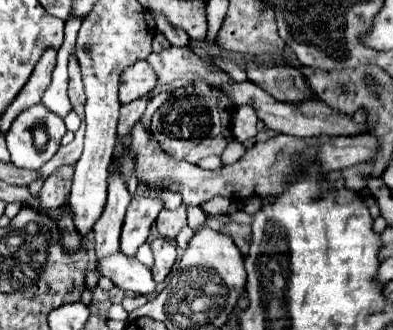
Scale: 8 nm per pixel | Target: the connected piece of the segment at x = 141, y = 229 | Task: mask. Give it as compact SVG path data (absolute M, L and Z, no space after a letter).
M138 183L138 191L132 197L132 203L126 211L124 227L122 227L122 237L120 237L120 251L128 257L134 257L138 247L146 243L150 225L154 223L156 215L162 209L162 201L148 197L148 187L146 183Z

